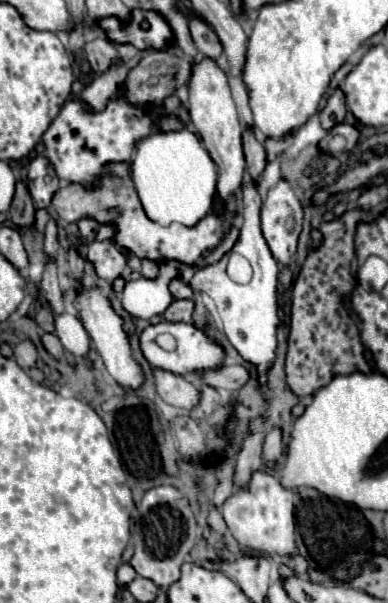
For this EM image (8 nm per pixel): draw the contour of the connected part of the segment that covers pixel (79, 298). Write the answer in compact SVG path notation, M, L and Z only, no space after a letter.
M94 288L92 292L78 292L74 298L74 308L78 310L78 318L84 322L84 328L88 330L92 344L96 344L106 370L110 372L110 376L122 384L124 388L138 388L138 384L142 384L142 368L138 366L138 362L132 358L132 350L130 350L130 342L128 336L124 332L124 322L122 318L112 310L110 300L102 294L100 288Z

